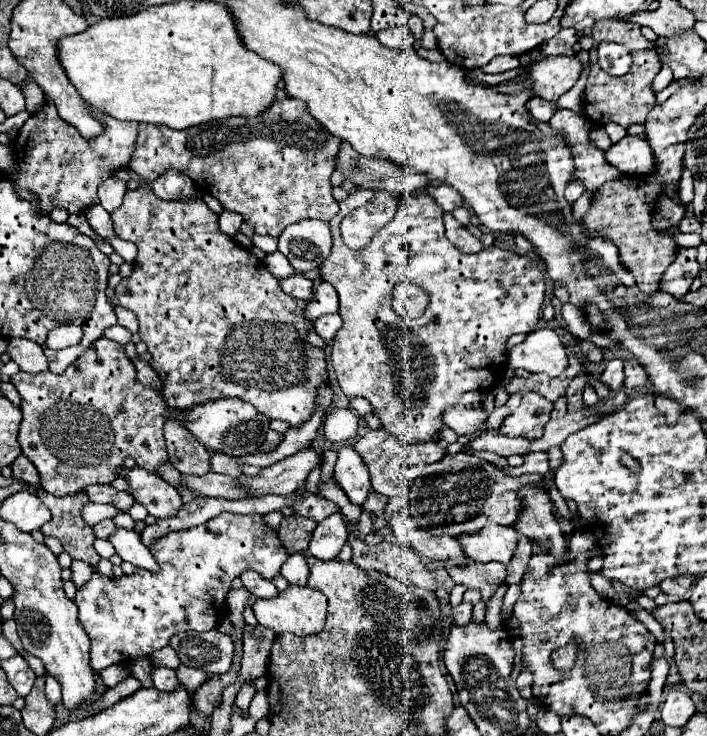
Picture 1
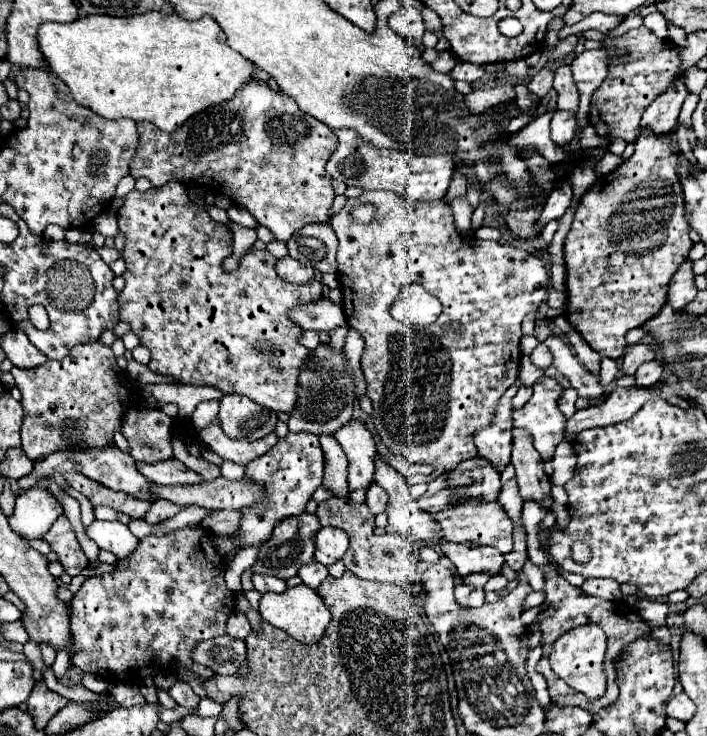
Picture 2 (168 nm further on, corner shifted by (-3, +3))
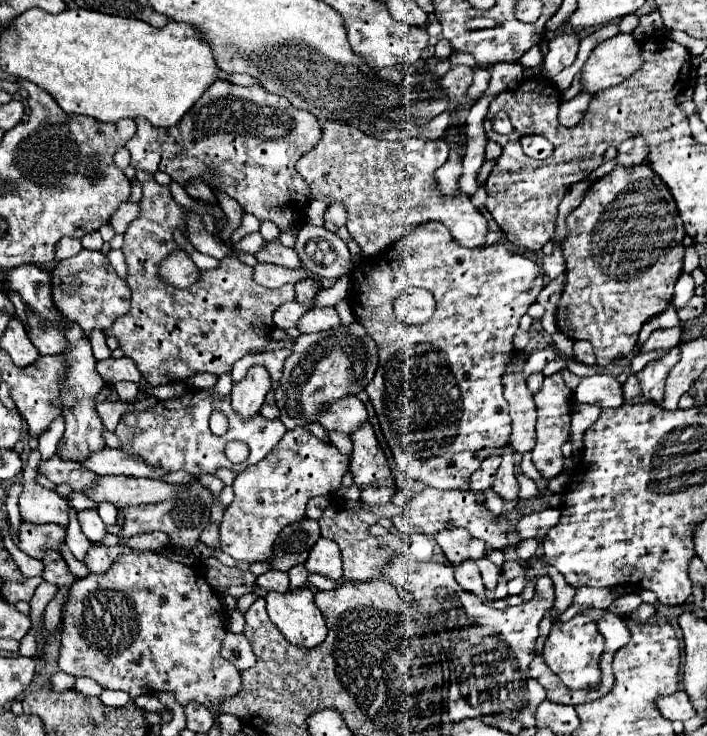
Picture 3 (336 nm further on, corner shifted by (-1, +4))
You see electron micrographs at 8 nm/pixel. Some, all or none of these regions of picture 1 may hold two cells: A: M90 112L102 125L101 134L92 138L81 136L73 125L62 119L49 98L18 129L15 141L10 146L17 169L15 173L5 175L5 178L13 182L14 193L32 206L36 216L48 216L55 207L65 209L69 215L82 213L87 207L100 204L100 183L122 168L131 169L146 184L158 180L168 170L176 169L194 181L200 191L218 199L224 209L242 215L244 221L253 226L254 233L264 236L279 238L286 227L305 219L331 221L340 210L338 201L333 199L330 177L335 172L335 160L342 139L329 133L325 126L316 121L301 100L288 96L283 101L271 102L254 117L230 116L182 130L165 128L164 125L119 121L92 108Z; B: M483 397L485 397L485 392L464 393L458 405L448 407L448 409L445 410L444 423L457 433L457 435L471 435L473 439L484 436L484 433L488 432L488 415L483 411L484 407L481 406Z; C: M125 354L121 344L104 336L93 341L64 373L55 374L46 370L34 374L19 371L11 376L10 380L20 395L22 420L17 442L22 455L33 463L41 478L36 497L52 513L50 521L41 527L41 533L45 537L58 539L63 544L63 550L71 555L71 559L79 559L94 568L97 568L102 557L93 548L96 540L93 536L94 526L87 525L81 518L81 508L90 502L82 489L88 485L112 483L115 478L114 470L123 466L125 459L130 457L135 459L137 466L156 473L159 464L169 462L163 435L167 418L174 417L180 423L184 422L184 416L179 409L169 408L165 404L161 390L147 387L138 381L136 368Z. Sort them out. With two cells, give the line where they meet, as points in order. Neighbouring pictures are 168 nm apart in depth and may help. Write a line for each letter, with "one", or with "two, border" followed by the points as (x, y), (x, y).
A: two, border (138, 124), (135, 146), (128, 167)
B: one
C: two, border (39, 487), (58, 496), (81, 492)

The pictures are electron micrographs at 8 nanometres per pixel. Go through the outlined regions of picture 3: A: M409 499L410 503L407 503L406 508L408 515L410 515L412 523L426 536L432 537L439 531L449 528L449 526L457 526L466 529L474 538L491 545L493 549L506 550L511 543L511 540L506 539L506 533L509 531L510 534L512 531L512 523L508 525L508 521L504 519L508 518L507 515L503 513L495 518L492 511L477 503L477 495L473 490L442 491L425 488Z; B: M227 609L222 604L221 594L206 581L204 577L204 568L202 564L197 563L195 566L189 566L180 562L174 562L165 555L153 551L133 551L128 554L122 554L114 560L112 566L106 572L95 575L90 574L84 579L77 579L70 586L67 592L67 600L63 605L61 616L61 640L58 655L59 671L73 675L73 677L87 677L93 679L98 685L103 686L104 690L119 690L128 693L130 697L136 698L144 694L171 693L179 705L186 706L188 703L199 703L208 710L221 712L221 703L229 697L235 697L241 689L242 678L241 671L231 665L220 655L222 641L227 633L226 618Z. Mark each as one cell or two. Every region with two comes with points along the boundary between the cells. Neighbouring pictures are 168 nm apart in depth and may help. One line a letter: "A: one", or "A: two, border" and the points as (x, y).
A: one
B: one

